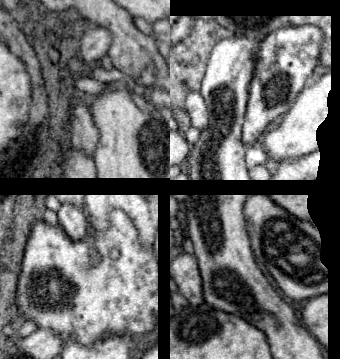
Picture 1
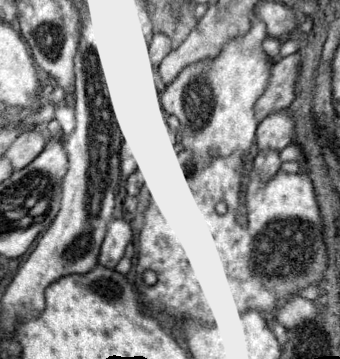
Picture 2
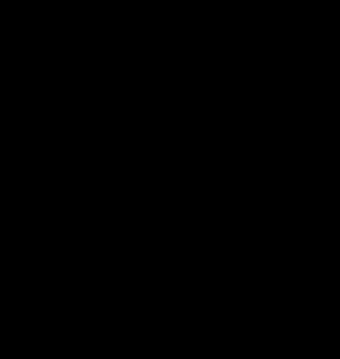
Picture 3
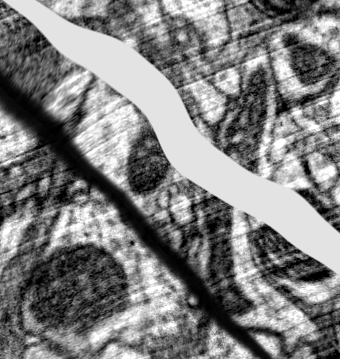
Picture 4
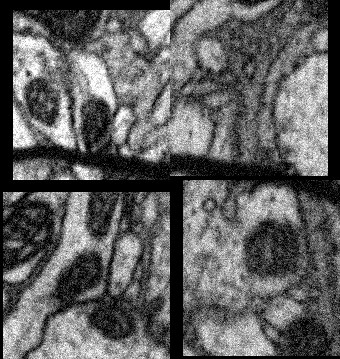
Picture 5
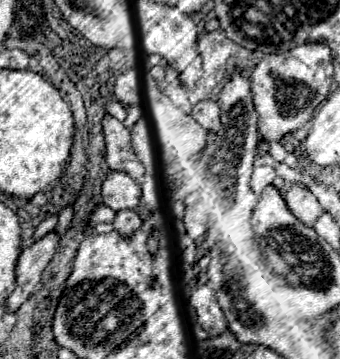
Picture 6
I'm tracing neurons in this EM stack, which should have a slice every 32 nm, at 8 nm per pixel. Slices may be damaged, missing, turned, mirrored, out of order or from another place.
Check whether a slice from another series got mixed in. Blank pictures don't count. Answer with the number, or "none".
none

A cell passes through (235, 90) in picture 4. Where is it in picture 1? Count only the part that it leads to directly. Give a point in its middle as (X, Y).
(197, 112)

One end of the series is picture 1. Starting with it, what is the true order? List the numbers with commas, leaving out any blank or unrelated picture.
1, 5, 2, 6, 4

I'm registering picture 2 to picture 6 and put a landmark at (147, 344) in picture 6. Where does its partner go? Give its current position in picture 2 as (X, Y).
(243, 281)

